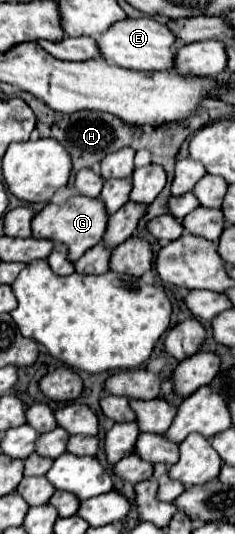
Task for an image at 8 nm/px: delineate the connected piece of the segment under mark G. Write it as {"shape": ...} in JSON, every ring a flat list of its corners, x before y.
{"shape":[[70,196,64,204,48,204,38,216,32,220,32,236,48,238,54,242,62,242,68,246,68,258,76,262,86,250,100,244,108,226,106,204,100,198,86,198,86,196]]}

